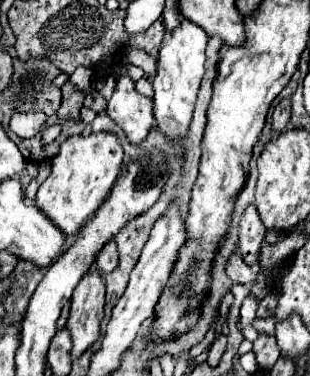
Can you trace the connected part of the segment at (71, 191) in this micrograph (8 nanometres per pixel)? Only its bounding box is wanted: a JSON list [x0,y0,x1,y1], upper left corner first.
[36,133,122,235]

